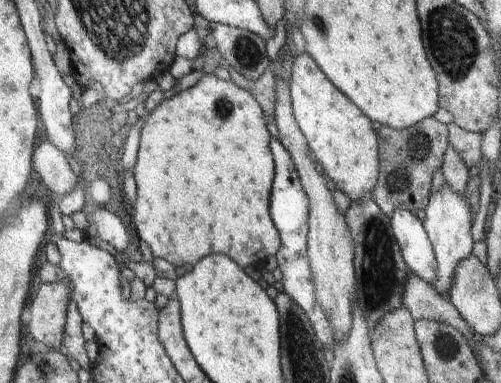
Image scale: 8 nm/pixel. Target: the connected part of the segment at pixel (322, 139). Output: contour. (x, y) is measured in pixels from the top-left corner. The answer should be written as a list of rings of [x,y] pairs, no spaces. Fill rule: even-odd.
[[[306,51],[295,55],[291,68],[289,89],[295,121],[306,137],[319,170],[327,179],[332,179],[335,185],[349,196],[351,202],[359,201],[362,197],[370,197],[380,174],[378,139],[377,134],[372,129],[372,121],[330,82],[330,79]]]

